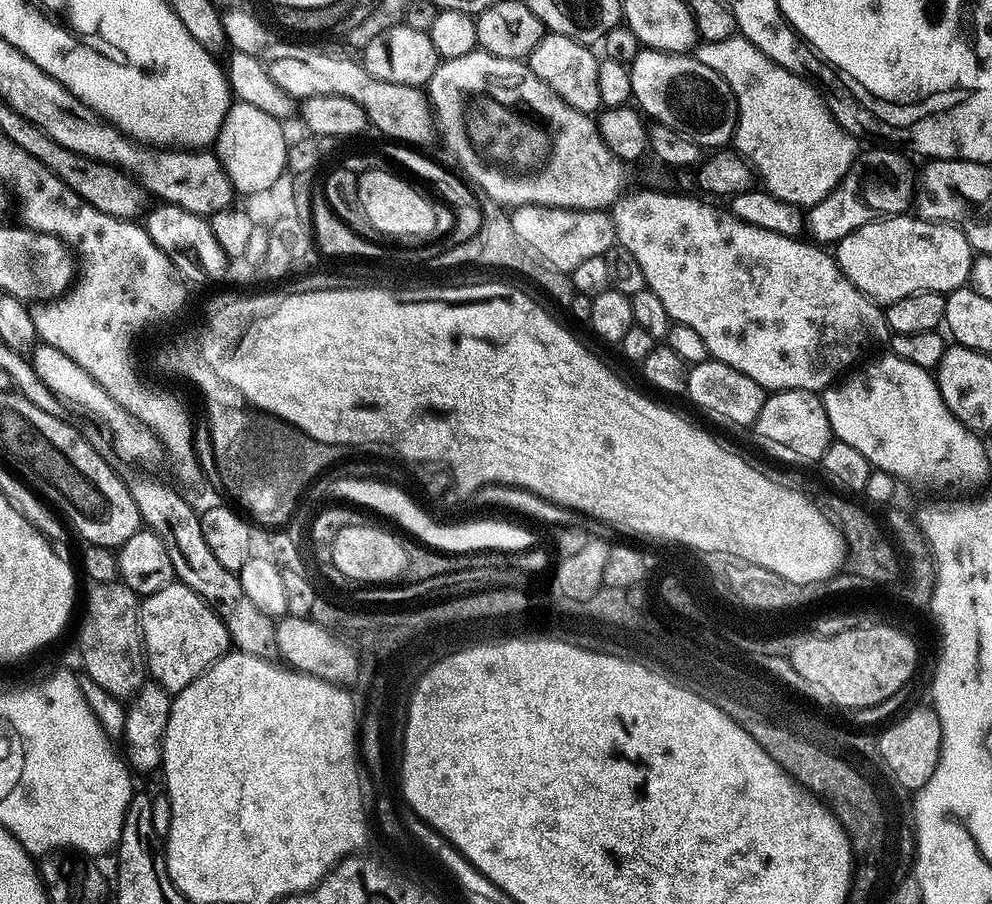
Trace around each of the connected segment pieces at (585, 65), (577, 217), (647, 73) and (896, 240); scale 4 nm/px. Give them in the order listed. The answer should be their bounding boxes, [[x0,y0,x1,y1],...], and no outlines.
[[527,32,601,114],[510,204,617,274],[630,50,740,150],[834,214,974,306]]

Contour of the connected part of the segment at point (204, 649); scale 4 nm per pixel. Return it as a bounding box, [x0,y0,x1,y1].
[140,582,231,694]

